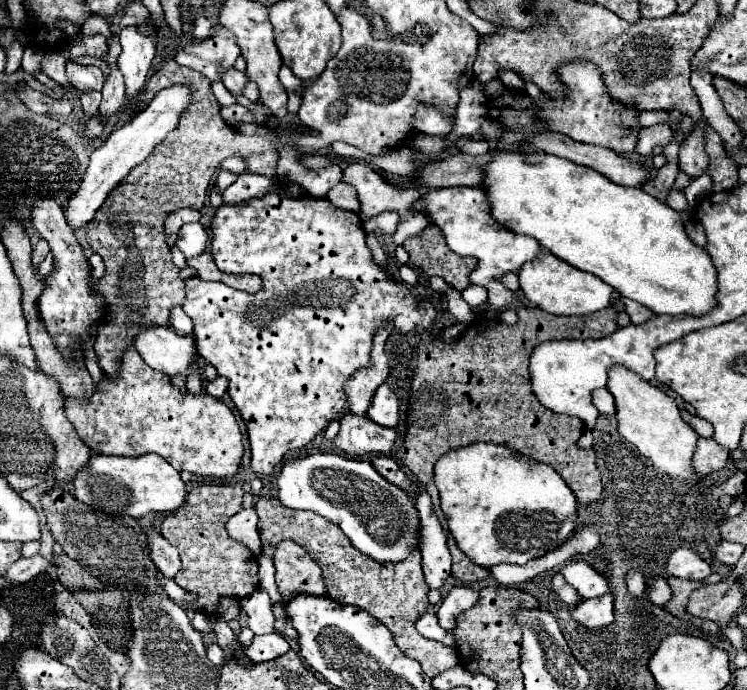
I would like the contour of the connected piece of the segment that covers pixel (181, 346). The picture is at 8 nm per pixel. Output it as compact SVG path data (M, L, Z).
M147 327L137 335L135 349L145 363L169 377L189 377L197 361L193 335L177 335L171 327Z

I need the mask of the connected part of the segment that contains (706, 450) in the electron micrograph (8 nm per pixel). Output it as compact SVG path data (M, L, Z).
M699 439L697 453L693 455L693 465L701 473L701 477L707 477L709 473L723 471L729 463L729 451L723 449L715 439Z

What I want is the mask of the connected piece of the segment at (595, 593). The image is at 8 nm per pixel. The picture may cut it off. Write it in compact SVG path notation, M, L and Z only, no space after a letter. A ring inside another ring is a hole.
M575 559L575 561L567 563L561 569L561 575L567 579L569 585L573 585L579 591L579 595L583 599L599 597L599 595L605 595L609 591L607 577L603 573L599 573L597 569L593 569L583 559Z

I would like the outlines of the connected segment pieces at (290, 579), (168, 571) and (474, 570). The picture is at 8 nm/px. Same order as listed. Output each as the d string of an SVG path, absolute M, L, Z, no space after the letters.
M281 541L275 549L275 581L281 593L281 601L287 605L297 595L323 597L327 593L321 567L309 557L309 553L293 541Z
M155 529L147 531L149 537L149 547L151 547L151 559L155 563L155 567L165 575L165 577L173 577L173 571L181 569L181 561L179 561L179 553L173 545L169 545L169 541L165 541L161 537L161 533L157 533Z
M447 533L447 543L449 543L449 551L453 555L453 577L463 581L465 585L467 583L473 583L473 581L481 581L489 575L489 571L485 567L479 567L475 565L469 557L465 557L457 547L455 547L455 541L451 539L451 535Z

